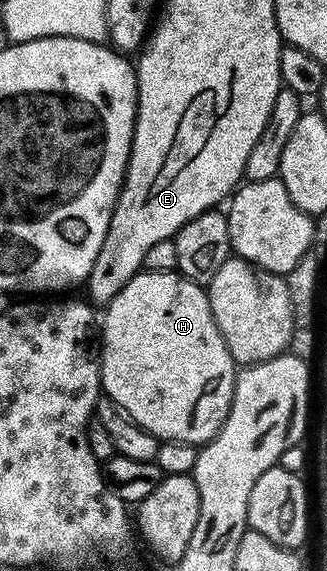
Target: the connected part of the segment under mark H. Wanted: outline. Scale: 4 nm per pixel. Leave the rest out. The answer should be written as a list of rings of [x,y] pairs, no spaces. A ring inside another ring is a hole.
[[[141,270],[112,298],[110,304],[106,305],[105,312],[107,312],[107,317],[103,320],[101,388],[106,396],[113,398],[113,402],[117,402],[117,406],[125,409],[129,414],[129,418],[133,418],[133,422],[137,422],[137,426],[149,430],[149,434],[153,434],[161,442],[176,440],[177,442],[202,446],[207,441],[214,440],[231,409],[231,399],[235,393],[237,365],[225,346],[225,338],[221,338],[221,334],[217,330],[217,322],[211,313],[206,291],[200,285],[194,284],[191,280],[186,280],[184,276],[180,276],[178,271],[145,272]]]

